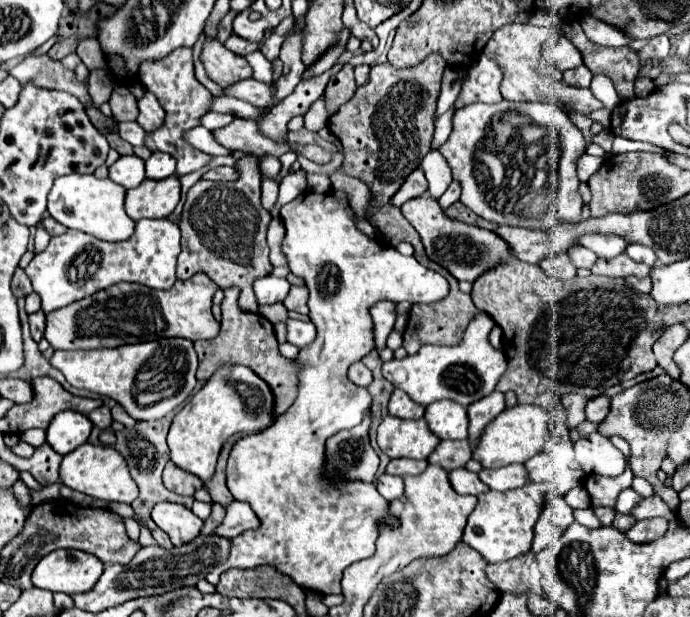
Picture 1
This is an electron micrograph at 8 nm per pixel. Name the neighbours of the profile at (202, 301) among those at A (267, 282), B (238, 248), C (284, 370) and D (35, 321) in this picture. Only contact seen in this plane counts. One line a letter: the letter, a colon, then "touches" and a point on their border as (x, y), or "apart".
A: apart
B: touches (202, 273)
C: touches (211, 337)
D: touches (44, 326)

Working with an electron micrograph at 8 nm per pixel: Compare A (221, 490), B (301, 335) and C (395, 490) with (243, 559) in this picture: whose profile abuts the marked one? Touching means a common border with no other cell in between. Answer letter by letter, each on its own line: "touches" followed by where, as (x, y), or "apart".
A: touches (225, 469)
B: touches (314, 336)
C: touches (379, 493)

